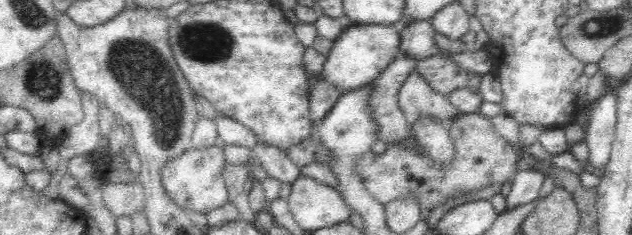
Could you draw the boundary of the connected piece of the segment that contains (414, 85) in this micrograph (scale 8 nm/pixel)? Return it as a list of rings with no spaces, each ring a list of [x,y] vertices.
[[[417,70],[409,72],[407,80],[398,90],[398,103],[409,122],[427,115],[447,121],[460,114],[459,110],[448,102],[446,95],[435,92]]]

